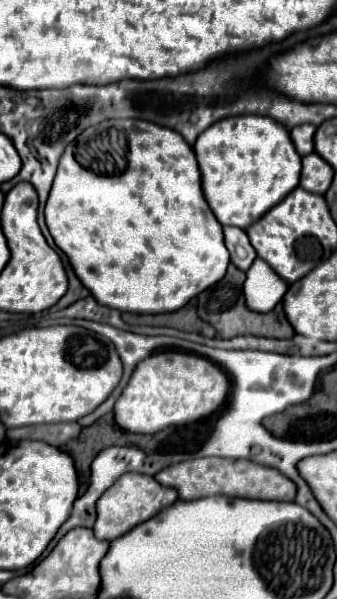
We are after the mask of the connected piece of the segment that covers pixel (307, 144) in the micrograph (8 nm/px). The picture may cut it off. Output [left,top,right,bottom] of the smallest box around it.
[290,124,316,156]

